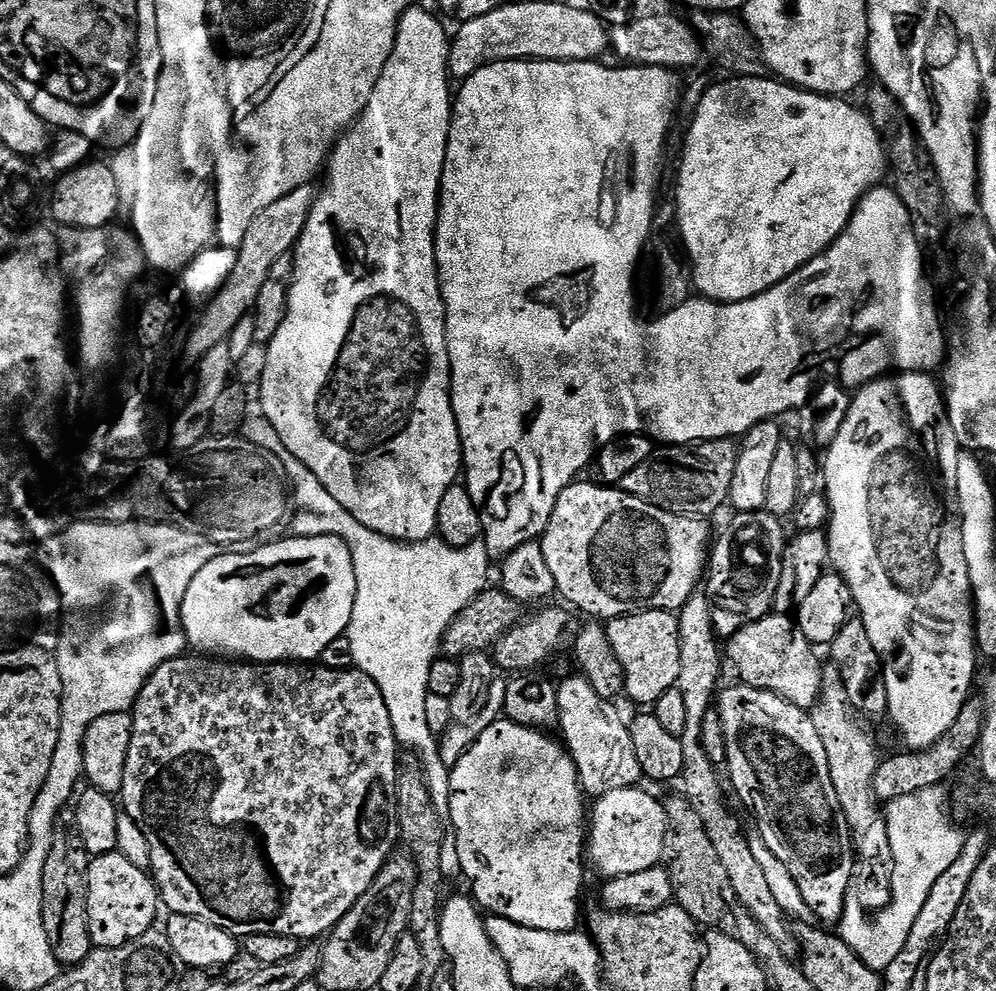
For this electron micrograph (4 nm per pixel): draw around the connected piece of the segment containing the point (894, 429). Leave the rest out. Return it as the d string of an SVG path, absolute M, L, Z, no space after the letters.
M902 372L899 374L889 374L879 380L874 380L870 384L865 384L859 389L860 393L855 393L852 396L852 409L846 418L846 422L842 422L842 430L838 430L838 438L834 438L834 442L827 445L826 452L828 457L822 460L822 469L824 472L824 486L826 495L828 497L828 505L832 507L832 519L826 529L828 538L828 549L830 551L830 560L834 565L835 571L843 576L844 580L852 588L853 599L856 601L858 607L859 619L864 621L866 626L866 634L870 634L870 642L874 642L874 650L878 650L880 661L884 664L884 681L886 682L886 694L888 695L888 716L890 720L896 723L896 728L900 731L900 736L905 740L907 747L912 750L927 750L932 748L944 735L950 730L950 726L954 726L954 722L958 718L958 712L962 710L962 706L968 699L972 688L972 679L976 676L976 660L978 661L978 649L976 647L976 626L974 623L974 601L972 599L972 583L970 582L970 574L966 566L966 550L964 549L964 542L962 540L962 526L960 525L960 502L956 491L958 490L958 462L962 455L960 449L961 437L958 435L956 429L951 422L946 407L945 397L942 395L942 388L939 383L932 381L933 377L926 372Z

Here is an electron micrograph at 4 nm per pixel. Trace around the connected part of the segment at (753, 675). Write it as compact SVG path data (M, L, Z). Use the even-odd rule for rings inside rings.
M776 615L764 616L730 638L729 644L732 645L726 648L730 664L736 667L739 679L750 687L770 690L802 709L815 709L824 687L824 673L822 663L816 657L817 649L791 615Z

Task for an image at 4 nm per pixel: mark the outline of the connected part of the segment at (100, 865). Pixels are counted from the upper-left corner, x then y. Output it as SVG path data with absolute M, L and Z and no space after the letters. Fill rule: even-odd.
M119 850L95 857L88 865L88 925L92 942L96 948L117 948L142 938L142 934L153 931L156 915L162 912L160 890L156 881L145 869L130 862Z

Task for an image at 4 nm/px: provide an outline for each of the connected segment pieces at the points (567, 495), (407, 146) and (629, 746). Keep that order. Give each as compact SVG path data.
M573 482L569 488L562 490L562 494L556 503L554 514L548 523L548 529L544 531L542 539L539 541L542 546L542 554L546 554L546 562L550 565L550 572L554 574L556 582L556 592L564 595L569 600L567 603L573 609L581 608L588 615L588 618L600 616L605 621L613 620L619 616L631 616L634 612L676 612L683 608L686 601L692 596L697 595L700 584L700 575L703 577L706 572L706 561L710 556L710 539L708 540L708 528L703 519L690 516L679 516L668 509L652 503L651 500L634 498L634 494L624 492L618 486L605 486L603 483L580 484Z
M413 6L404 12L403 19L400 20L400 29L396 32L396 41L394 42L394 50L390 54L390 58L386 62L386 66L380 80L376 83L376 90L372 95L367 107L364 108L364 113L356 120L356 123L344 133L343 136L337 139L327 161L326 173L328 172L328 185L323 189L319 189L316 197L316 203L313 204L311 212L308 213L307 226L304 228L304 233L300 235L300 243L294 249L294 257L296 256L296 277L292 280L292 292L286 296L286 311L282 326L278 326L278 330L272 335L269 341L268 362L264 367L264 373L258 385L260 391L260 400L263 413L268 417L269 421L276 427L276 432L280 435L281 445L293 456L294 461L304 465L309 470L313 471L317 477L328 488L329 492L336 497L344 507L348 508L350 514L371 530L383 536L389 536L392 540L401 542L415 542L417 540L431 540L437 535L438 512L441 506L444 505L444 495L446 490L450 490L457 483L456 475L461 475L462 461L464 458L464 446L460 439L460 426L456 420L456 410L452 405L452 359L448 353L448 315L444 309L444 289L440 286L440 267L436 265L436 223L440 221L440 186L444 183L444 167L448 163L448 140L451 137L452 116L454 113L454 92L448 89L448 68L450 72L450 57L452 55L452 46L450 43L450 32L444 29L444 24L431 12L428 8L419 8Z
M583 674L570 677L565 684L561 683L558 687L558 708L560 710L558 728L559 731L564 731L563 743L580 770L585 793L592 795L593 792L593 797L596 798L605 796L610 790L637 787L642 780L638 754L635 753L634 742L631 738L629 721L620 717L620 712L615 708L616 706L613 701L602 699L594 690L594 686L590 686L590 682Z

